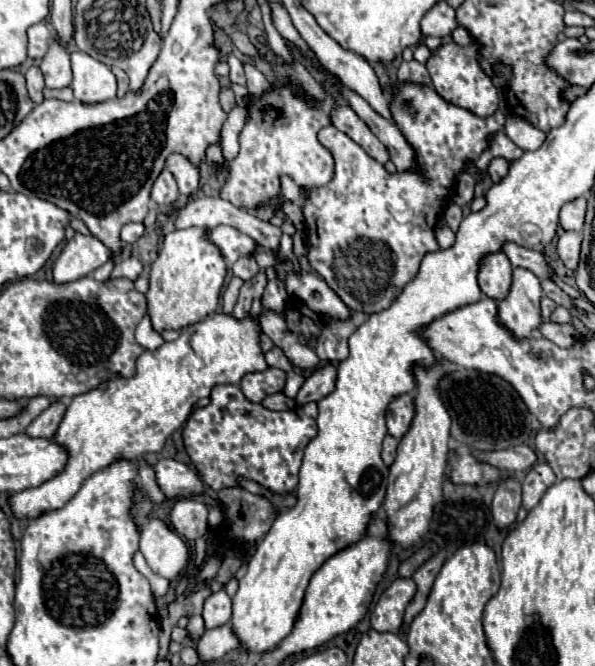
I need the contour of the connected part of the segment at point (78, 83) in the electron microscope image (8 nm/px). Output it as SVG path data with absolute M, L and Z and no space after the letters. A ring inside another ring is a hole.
M71 52L71 68L73 68L73 92L81 102L105 102L113 100L117 92L117 78L109 66L91 58L85 52Z

